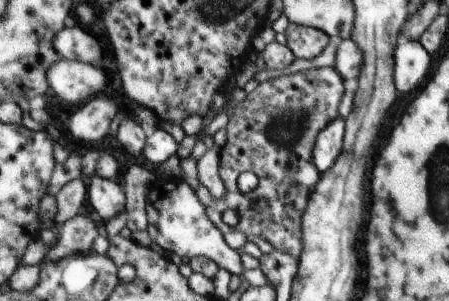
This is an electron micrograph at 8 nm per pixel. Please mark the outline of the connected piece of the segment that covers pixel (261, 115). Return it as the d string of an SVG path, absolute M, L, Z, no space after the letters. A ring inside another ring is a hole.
M335 67L311 68L309 70L303 70L293 74L291 73L282 75L276 78L269 79L268 81L260 82L258 86L251 93L249 93L243 101L237 104L237 106L234 108L233 113L230 115L229 122L225 128L228 136L227 142L224 144L224 147L220 149L220 163L218 171L226 190L225 194L220 199L215 198L209 192L209 190L207 190L207 188L205 188L203 184L199 182L198 162L192 157L188 157L187 159L183 160L181 159L182 176L180 177L180 180L187 182L187 184L189 184L189 186L191 186L193 190L195 190L197 196L199 197L199 200L206 208L209 220L211 220L211 222L213 222L213 224L215 224L215 226L223 234L225 234L226 232L237 231L242 232L246 236L259 236L259 238L263 238L263 240L269 241L273 245L274 250L289 254L289 256L292 256L292 258L298 262L302 251L302 216L305 207L307 206L309 195L313 192L317 181L320 179L321 173L313 162L312 150L314 147L316 136L318 136L321 129L325 128L325 126L327 126L330 121L338 116L337 107L339 106L339 102L345 90L345 88L343 87L343 81L344 78L337 72L337 70L335 70ZM247 171L251 171L253 172L253 174L256 174L258 176L258 185L252 191L243 193L237 187L237 177L239 176L239 174L241 174L241 172ZM262 199L266 201L267 206L263 210L256 209L256 201L261 201ZM225 210L235 210L235 212L237 212L239 219L237 225L235 225L234 227L230 227L224 221L222 221L221 217L223 216L223 212L225 212Z

